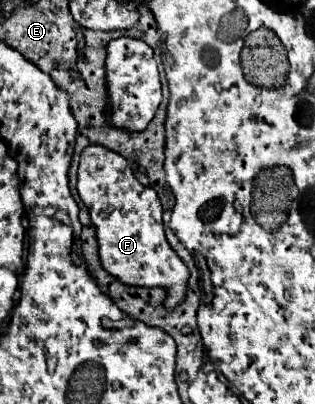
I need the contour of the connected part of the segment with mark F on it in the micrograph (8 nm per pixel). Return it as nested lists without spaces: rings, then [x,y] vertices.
[[[87,146],[83,150],[77,192],[89,208],[91,222],[97,228],[103,268],[129,286],[165,288],[167,308],[177,308],[189,292],[189,270],[165,238],[161,222],[163,208],[157,192],[145,188],[135,178],[133,170],[125,168],[125,158],[121,154],[101,146]]]

